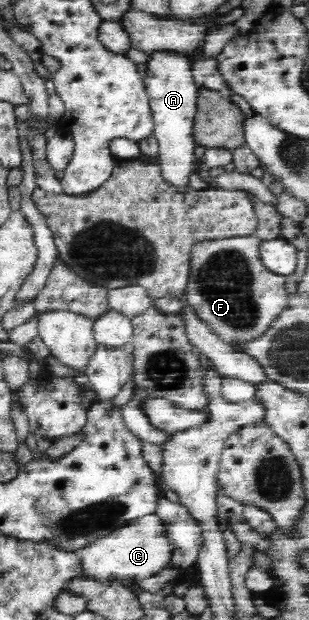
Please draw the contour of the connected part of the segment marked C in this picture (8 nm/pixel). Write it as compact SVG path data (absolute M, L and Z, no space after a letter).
M151 513L128 521L125 525L106 533L83 547L81 562L85 577L96 581L131 583L148 579L169 567L172 557L172 544L166 537L166 526Z

